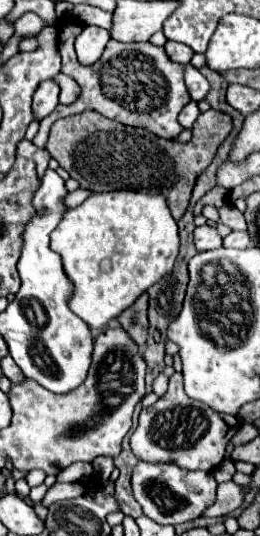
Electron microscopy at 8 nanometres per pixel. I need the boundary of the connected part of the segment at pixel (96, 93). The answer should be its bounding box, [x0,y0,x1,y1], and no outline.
[33,18,189,148]

